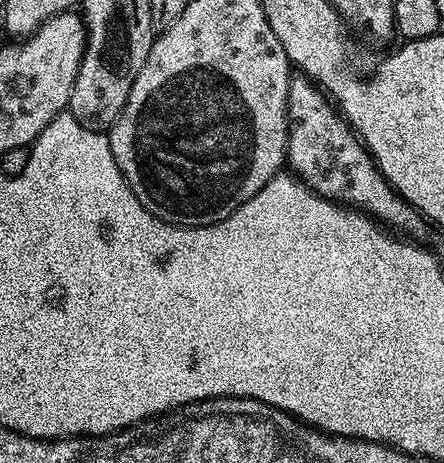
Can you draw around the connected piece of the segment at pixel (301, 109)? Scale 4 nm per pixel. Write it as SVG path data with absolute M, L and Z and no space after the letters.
M306 77L292 78L287 108L291 132L287 138L286 162L306 187L312 187L323 199L370 215L392 232L419 237L415 235L421 234L425 228L423 216L414 211L391 187L363 142L324 92Z

